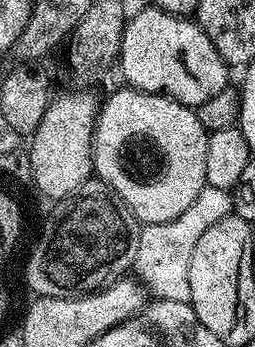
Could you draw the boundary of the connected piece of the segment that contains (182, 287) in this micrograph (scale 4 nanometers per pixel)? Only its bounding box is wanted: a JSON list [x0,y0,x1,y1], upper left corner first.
[132,185,234,302]

